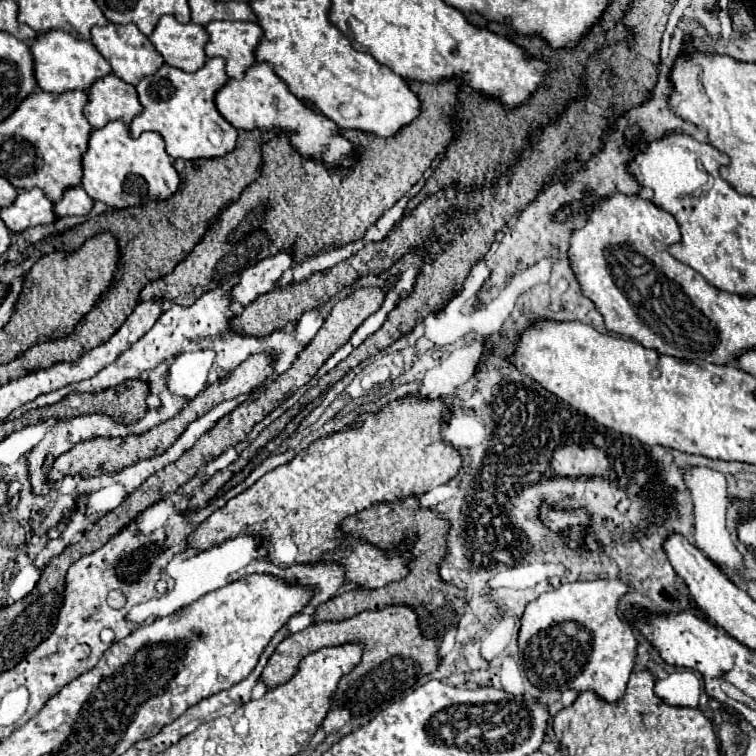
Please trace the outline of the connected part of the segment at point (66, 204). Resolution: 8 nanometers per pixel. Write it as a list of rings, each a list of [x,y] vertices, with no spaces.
[[[78,185],[78,187],[72,187],[64,193],[62,201],[58,201],[54,205],[54,211],[58,217],[66,217],[66,215],[88,215],[90,209],[92,209],[94,201],[86,195],[86,191]]]

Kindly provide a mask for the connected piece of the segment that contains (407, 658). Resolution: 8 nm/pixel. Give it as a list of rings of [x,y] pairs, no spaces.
[[[392,605],[382,611],[362,611],[352,619],[340,623],[334,621],[314,623],[304,631],[286,637],[268,659],[260,675],[260,681],[264,681],[268,689],[274,689],[296,673],[298,663],[308,653],[318,651],[322,647],[338,647],[344,643],[362,643],[364,653],[362,653],[362,661],[348,675],[340,679],[338,689],[330,699],[332,699],[332,707],[348,707],[352,711],[352,717],[366,715],[376,707],[390,703],[392,699],[408,691],[420,677],[436,671],[440,663],[440,659],[436,657],[438,643],[434,639],[422,637],[418,629],[418,617],[414,615],[414,611],[410,607]]]

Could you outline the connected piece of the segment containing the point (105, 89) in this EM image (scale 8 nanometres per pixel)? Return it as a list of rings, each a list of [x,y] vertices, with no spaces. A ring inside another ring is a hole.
[[[116,75],[98,79],[88,91],[88,105],[84,109],[86,119],[94,129],[104,127],[108,121],[122,119],[126,125],[142,113],[136,89]]]

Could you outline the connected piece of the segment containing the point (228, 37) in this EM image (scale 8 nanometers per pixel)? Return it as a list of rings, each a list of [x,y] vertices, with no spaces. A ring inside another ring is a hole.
[[[212,21],[206,31],[210,35],[206,55],[224,57],[228,77],[242,79],[246,69],[256,63],[254,53],[264,35],[262,27],[250,21]]]

